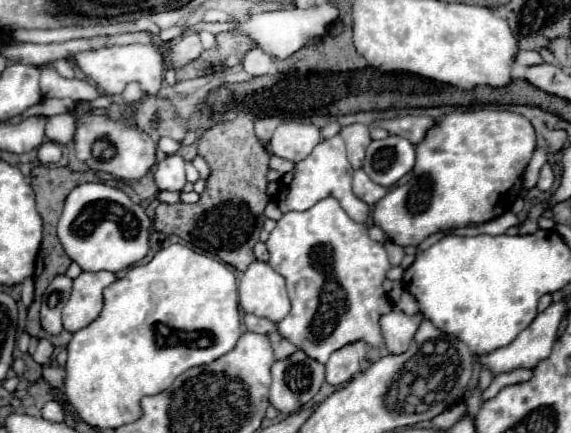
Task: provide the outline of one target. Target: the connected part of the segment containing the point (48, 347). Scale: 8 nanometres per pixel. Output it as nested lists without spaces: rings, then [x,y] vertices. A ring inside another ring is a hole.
[[[40,339],[40,343],[38,343],[38,347],[36,347],[36,351],[34,351],[32,359],[34,359],[36,363],[44,365],[44,363],[48,363],[48,361],[50,361],[52,353],[54,353],[54,345],[52,345],[48,339]]]

